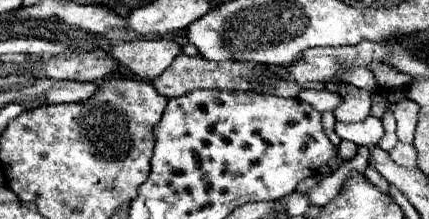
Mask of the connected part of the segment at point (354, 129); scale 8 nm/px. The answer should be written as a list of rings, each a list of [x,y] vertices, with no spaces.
[[[372,115],[360,123],[340,123],[338,121],[334,131],[340,139],[348,139],[348,141],[354,141],[356,145],[364,145],[364,147],[374,147],[380,141],[380,137],[384,135],[382,121]]]

